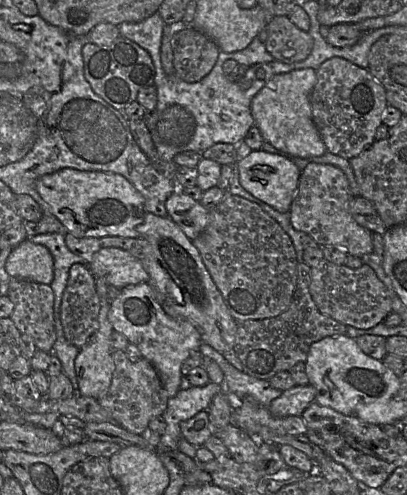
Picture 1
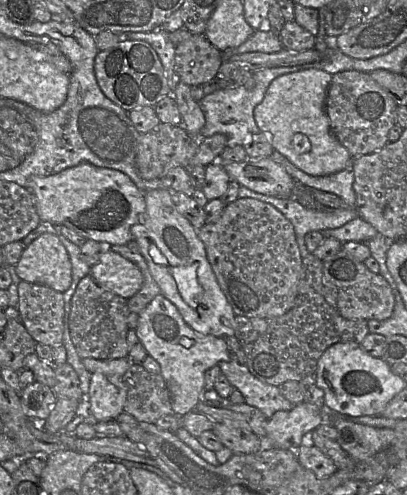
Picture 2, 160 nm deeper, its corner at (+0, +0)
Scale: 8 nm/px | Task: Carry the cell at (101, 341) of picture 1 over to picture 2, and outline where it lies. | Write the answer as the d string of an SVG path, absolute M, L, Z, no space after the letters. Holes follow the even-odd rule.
M103 373L91 374L89 393L85 399L93 422L115 421L124 412L124 405L127 399L127 389L122 376Z

